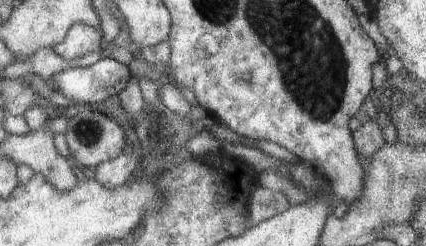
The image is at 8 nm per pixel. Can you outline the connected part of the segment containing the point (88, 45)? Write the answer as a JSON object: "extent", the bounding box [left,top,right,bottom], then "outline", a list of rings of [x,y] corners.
{"extent":[53,23,102,61],"outline":[[[76,23],[67,30],[64,40],[53,50],[60,58],[73,61],[89,52],[98,52],[102,45],[102,32],[84,23]]]}

